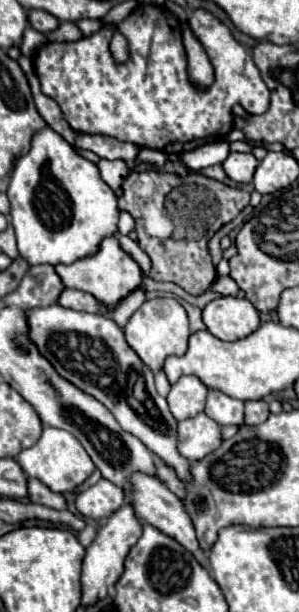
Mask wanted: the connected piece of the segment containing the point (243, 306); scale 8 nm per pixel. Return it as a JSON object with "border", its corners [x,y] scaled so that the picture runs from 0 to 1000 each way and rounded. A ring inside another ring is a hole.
{"border":[[[729,485],[676,505],[689,538],[742,557],[796,557],[849,544],[870,531],[863,508],[829,489]]]}

